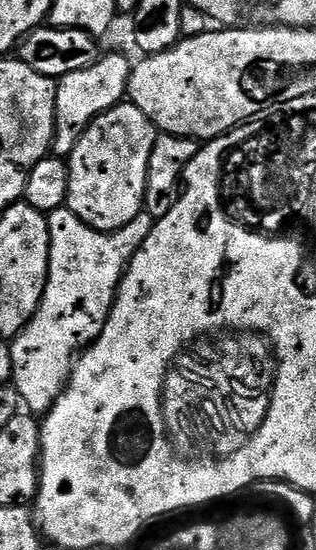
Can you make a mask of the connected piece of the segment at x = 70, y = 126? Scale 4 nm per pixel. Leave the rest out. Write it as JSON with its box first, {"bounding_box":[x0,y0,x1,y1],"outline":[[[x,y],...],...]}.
{"bounding_box":[50,53,131,159],"outline":[[[103,53],[96,64],[80,68],[80,72],[68,72],[68,76],[57,79],[54,139],[50,145],[50,154],[53,157],[69,159],[82,133],[99,116],[127,97],[131,69],[131,59],[126,59],[122,54]]]}

